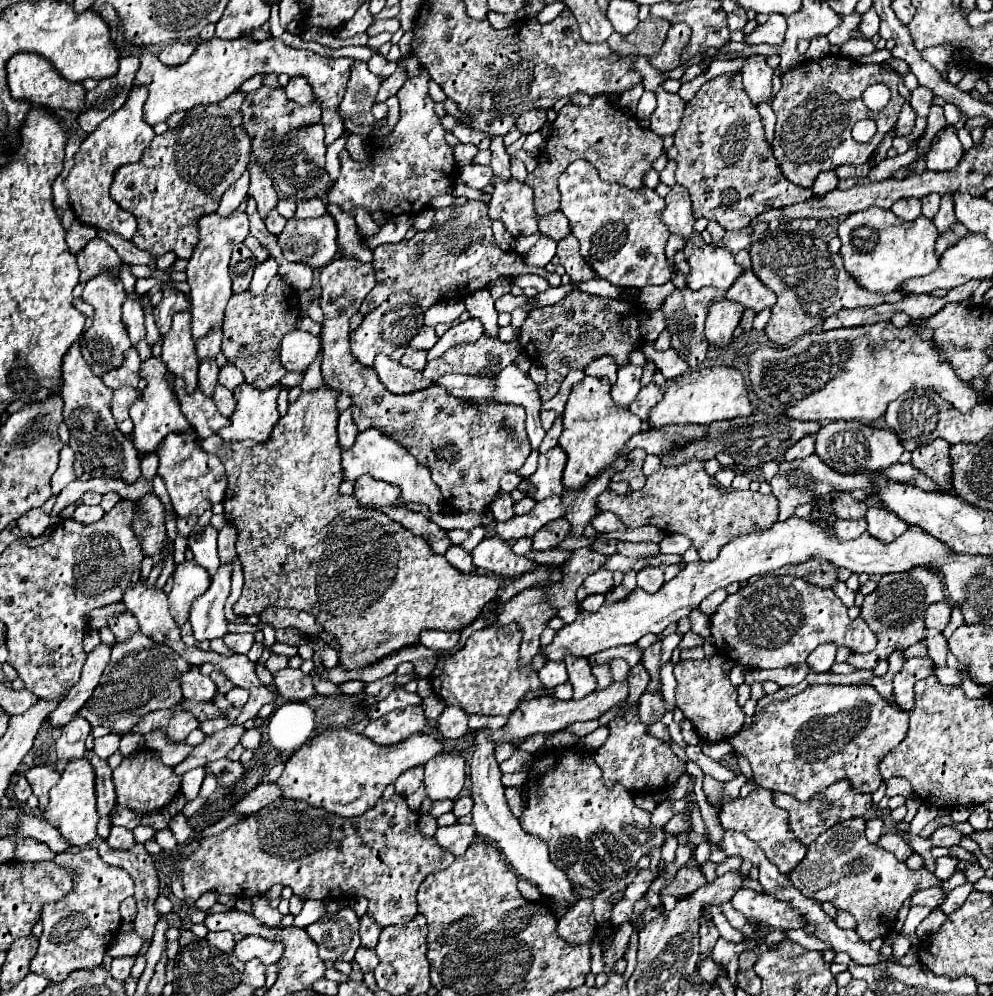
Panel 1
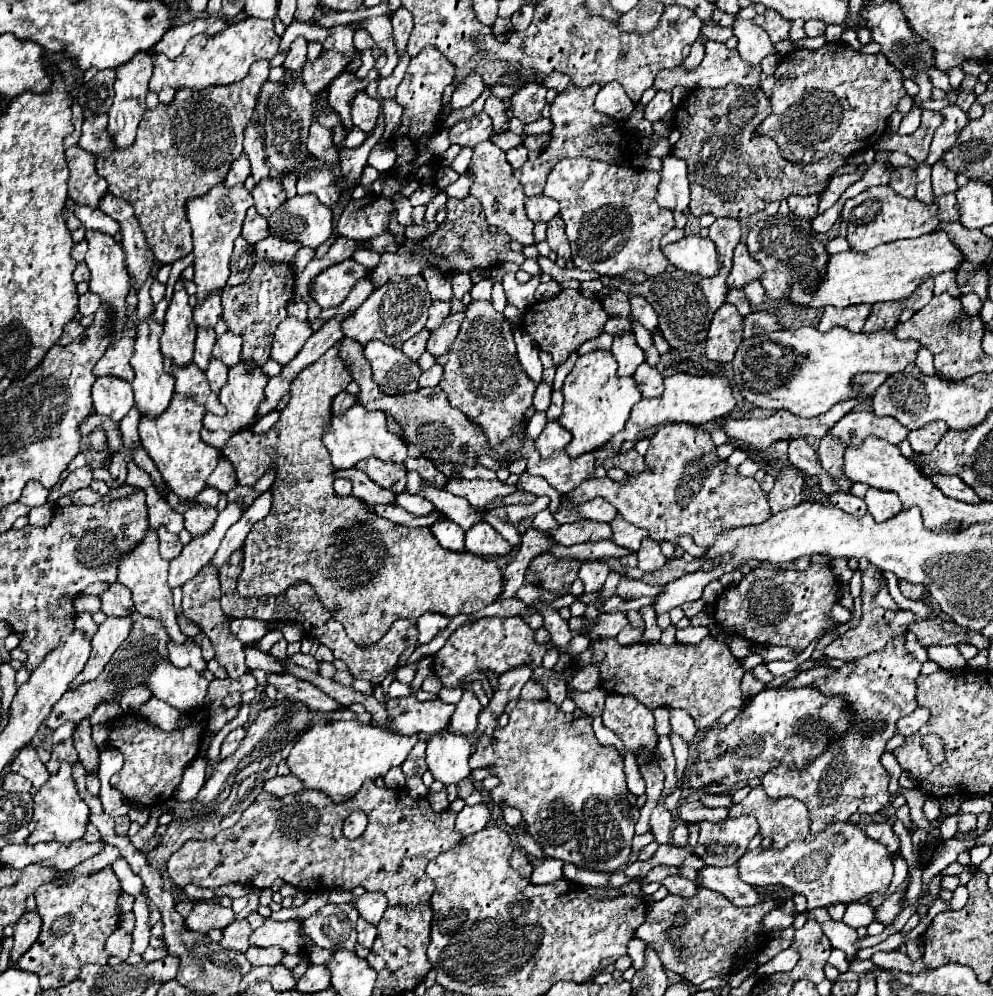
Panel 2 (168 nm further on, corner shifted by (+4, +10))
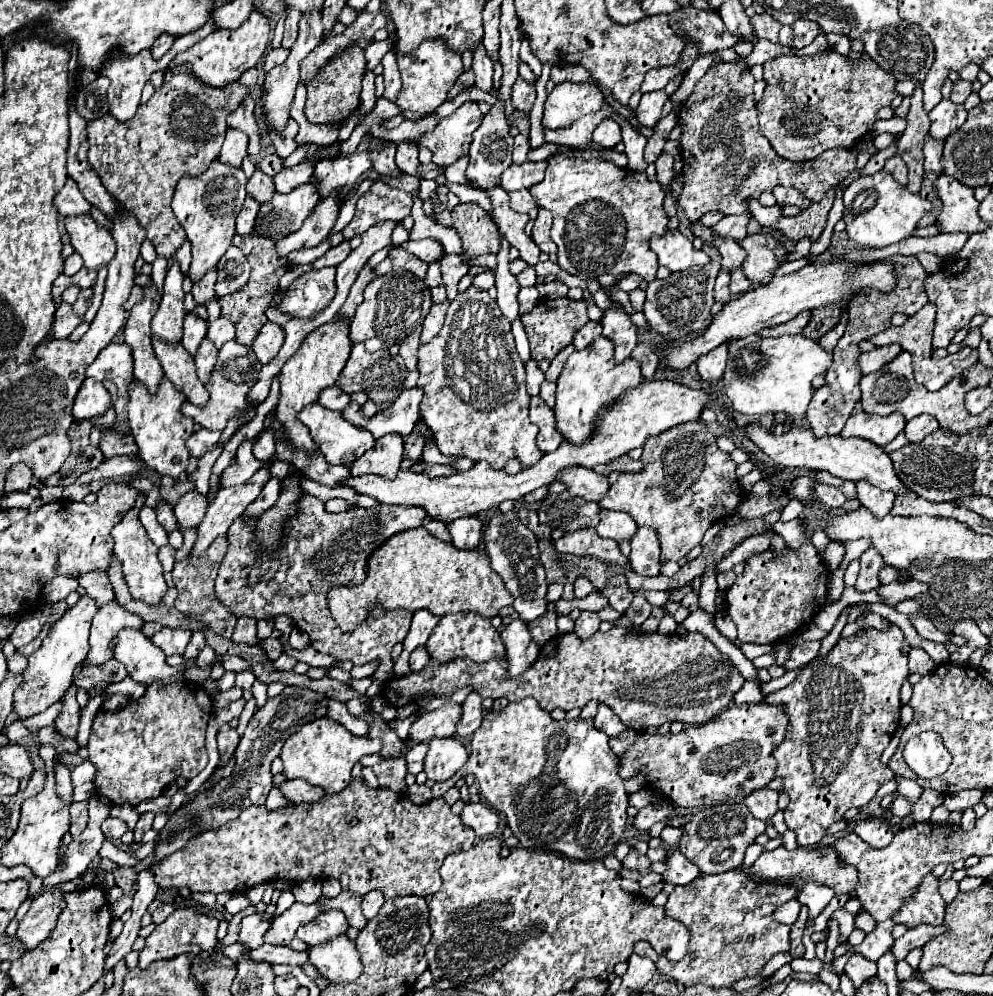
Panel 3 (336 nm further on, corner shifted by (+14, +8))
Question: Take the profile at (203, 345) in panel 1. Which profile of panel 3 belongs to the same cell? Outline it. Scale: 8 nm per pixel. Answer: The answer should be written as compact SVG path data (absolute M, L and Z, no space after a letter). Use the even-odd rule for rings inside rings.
M212 268L212 272L206 272L206 276L194 284L192 296L196 298L198 304L206 304L208 300L212 300L216 296L214 284L216 284L216 268Z

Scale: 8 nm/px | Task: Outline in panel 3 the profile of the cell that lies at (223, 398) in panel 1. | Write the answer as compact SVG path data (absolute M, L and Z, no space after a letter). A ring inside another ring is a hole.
M202 340L194 360L196 360L196 370L198 370L198 378L200 382L206 384L206 380L210 380L212 376L212 368L216 364L216 356L218 356L218 350L214 348L214 344L210 344L210 340Z

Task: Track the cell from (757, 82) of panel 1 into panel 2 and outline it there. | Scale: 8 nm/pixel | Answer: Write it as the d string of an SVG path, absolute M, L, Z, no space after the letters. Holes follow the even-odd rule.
M740 20L734 22L734 36L738 38L738 52L750 66L758 66L762 58L774 52L774 46L768 38L768 34L756 26L752 20Z

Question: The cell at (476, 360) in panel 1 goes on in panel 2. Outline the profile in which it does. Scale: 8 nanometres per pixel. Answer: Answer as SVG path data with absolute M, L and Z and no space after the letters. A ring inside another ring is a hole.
M450 314L446 320L444 320L444 324L436 330L436 332L432 332L430 334L430 340L428 340L428 352L434 356L434 358L438 358L440 354L446 354L448 350L450 350L450 346L452 346L452 342L456 340L456 334L460 332L460 322L464 320L464 314Z

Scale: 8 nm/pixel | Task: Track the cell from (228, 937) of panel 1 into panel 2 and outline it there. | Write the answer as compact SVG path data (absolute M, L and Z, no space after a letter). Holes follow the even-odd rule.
M236 920L232 922L228 928L222 930L222 940L218 942L220 946L224 946L224 950L240 950L246 952L248 944L248 936L252 934L252 928L246 920Z

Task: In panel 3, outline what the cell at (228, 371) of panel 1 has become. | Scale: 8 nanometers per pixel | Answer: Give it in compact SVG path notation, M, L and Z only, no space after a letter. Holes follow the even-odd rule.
M218 318L208 328L208 338L216 344L216 348L220 348L224 342L232 340L234 336L236 336L234 334L234 324L230 320L226 320L226 318Z

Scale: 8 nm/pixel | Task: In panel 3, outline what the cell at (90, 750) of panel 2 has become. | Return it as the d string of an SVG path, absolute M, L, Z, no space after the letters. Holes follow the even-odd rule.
M72 684L72 688L66 690L66 696L62 696L62 710L56 718L56 730L62 736L76 738L78 720L80 720L80 706L76 702L76 686Z

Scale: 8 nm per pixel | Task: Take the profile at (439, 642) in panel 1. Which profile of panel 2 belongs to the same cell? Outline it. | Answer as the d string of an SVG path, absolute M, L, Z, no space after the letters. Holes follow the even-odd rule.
M426 612L418 618L416 628L418 628L418 642L426 644L430 642L438 632L442 632L448 626L450 618L442 616L442 614L434 614L434 612Z

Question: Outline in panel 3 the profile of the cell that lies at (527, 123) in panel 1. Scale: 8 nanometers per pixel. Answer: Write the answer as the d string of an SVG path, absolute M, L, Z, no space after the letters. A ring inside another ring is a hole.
M518 78L514 82L514 88L512 88L512 106L520 112L530 112L532 104L534 104L534 98L536 98L534 84Z

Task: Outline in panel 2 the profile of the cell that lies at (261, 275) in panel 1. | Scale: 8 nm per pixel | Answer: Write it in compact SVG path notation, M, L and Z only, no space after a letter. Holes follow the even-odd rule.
M268 236L262 242L254 244L256 256L260 260L270 260L270 262L290 262L296 250L300 248L298 242L286 242L276 236Z

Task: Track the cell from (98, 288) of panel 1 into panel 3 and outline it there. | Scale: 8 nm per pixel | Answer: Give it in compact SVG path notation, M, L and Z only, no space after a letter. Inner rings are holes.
M70 216L64 218L64 224L72 246L82 256L86 268L98 270L112 260L116 244L108 228L98 224L92 216Z

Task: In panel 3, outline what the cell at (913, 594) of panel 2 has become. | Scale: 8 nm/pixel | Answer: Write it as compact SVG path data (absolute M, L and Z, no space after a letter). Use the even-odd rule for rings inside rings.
M882 564L880 568L880 584L892 584L896 582L896 576L898 576L898 570L890 564Z

